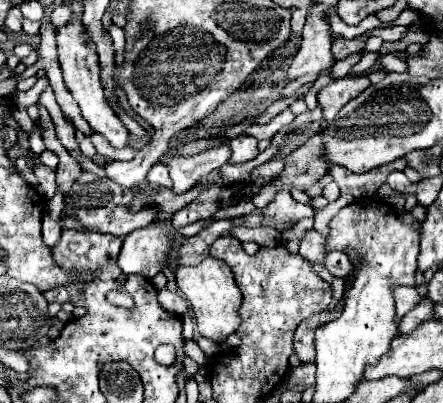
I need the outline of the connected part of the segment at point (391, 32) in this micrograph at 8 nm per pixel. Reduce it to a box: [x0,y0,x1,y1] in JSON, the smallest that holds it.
[357,26,408,42]

